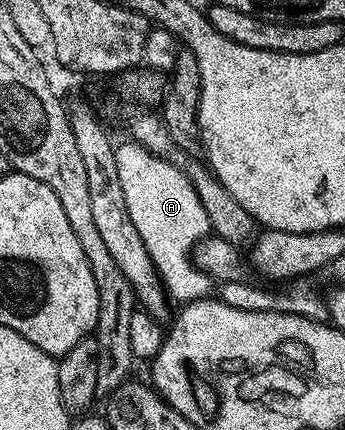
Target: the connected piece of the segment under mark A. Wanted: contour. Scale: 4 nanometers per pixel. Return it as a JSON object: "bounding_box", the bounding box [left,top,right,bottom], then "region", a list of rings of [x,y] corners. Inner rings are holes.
{"bounding_box":[115,140,213,304],"region":[[[134,140],[118,143],[115,146],[117,160],[117,176],[121,176],[121,189],[125,191],[125,208],[129,208],[129,216],[137,228],[138,235],[145,242],[145,248],[157,268],[159,278],[163,281],[163,289],[179,304],[195,302],[212,293],[213,279],[203,270],[195,266],[192,250],[203,238],[212,233],[209,216],[201,206],[201,200],[193,188],[193,184],[180,172],[173,163],[155,154],[149,153],[142,144]]]}

